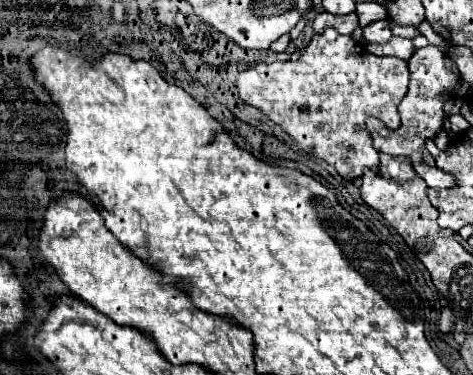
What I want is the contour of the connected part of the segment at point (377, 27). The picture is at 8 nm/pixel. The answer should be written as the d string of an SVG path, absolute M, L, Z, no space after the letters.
M388 19L374 21L364 27L364 39L370 43L386 43L392 37L392 31L388 27Z

